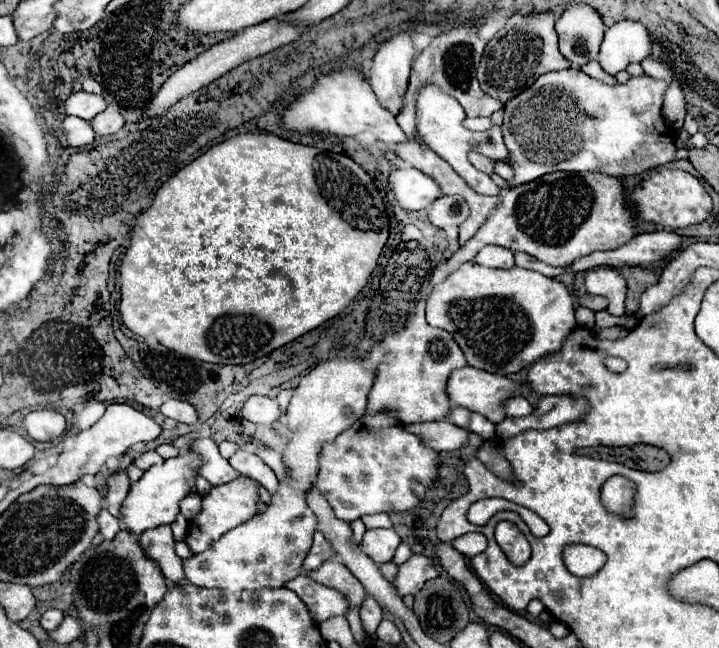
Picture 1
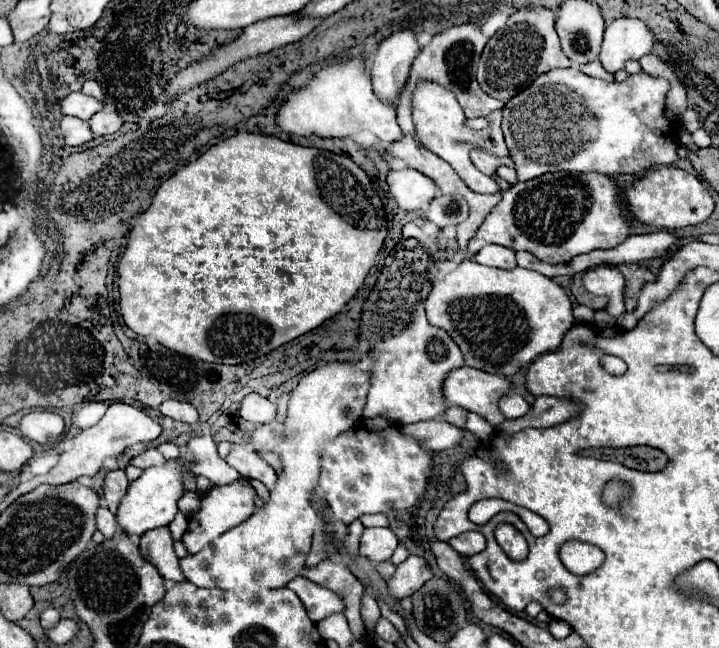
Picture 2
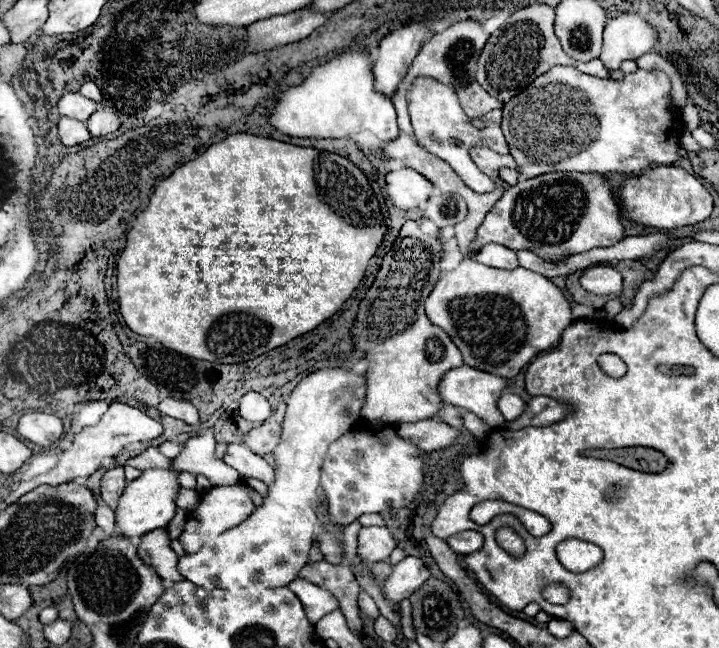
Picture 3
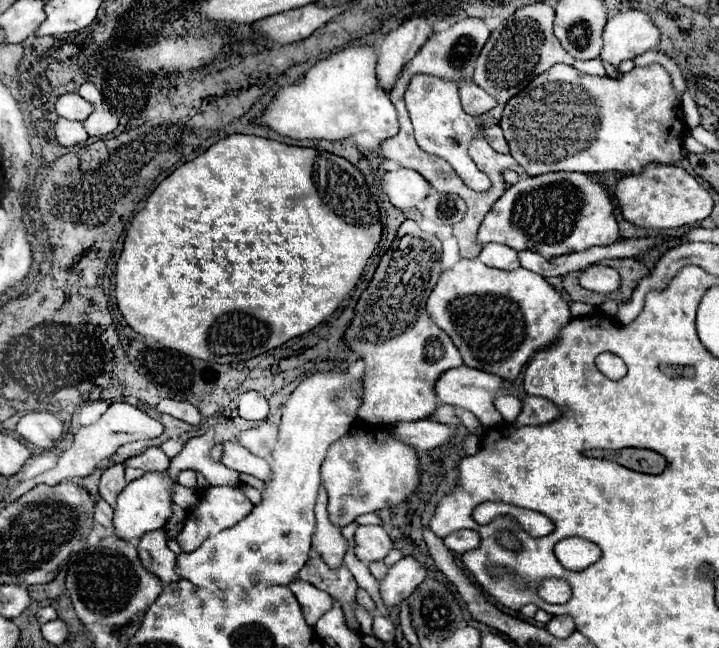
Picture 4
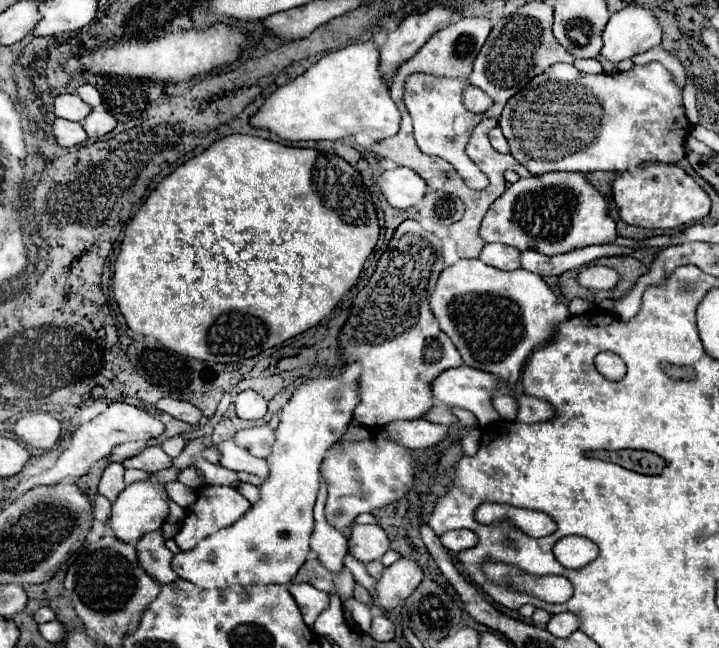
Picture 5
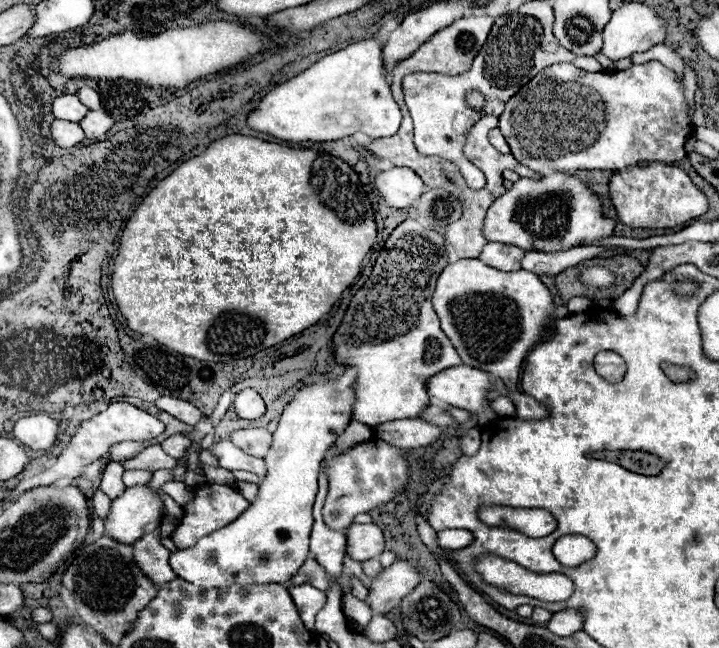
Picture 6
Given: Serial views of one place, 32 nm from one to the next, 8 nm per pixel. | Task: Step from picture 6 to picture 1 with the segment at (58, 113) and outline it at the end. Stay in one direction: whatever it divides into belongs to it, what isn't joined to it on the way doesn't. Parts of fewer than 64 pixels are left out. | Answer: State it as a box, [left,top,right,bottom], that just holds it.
[66,92,106,120]

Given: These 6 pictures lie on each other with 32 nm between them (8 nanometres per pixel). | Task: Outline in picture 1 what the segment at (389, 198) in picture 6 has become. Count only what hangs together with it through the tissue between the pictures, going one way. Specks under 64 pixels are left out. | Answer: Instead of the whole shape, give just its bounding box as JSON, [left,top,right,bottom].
[388,168,442,210]

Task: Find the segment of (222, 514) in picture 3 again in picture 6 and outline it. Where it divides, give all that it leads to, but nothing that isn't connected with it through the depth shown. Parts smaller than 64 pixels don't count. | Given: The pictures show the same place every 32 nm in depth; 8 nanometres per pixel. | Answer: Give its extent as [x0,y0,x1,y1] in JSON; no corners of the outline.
[172,484,250,550]

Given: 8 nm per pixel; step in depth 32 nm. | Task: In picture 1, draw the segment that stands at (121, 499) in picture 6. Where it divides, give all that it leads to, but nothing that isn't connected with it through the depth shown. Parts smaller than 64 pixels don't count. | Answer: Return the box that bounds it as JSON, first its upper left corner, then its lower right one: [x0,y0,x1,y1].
[122,450,202,534]

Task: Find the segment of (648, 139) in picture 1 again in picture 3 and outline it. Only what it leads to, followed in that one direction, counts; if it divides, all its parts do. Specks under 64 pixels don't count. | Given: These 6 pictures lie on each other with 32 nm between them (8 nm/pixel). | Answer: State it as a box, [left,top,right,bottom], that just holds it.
[502,66,682,178]

